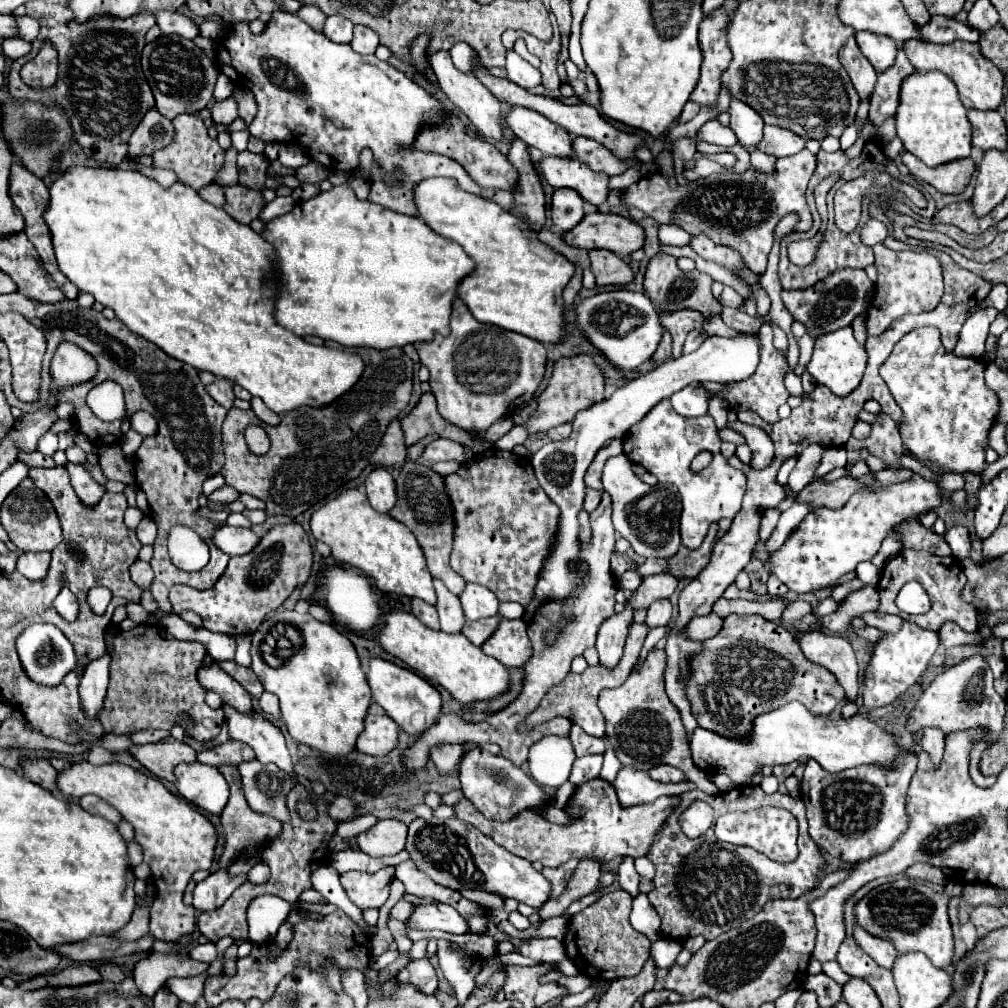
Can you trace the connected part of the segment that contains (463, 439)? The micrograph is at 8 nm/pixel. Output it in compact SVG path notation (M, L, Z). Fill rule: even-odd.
M433 394L421 396L421 402L415 406L415 410L401 420L401 428L403 428L403 434L405 434L405 446L415 444L429 434L435 434L435 436L443 436L443 438L459 442L461 446L471 448L473 454L477 454L479 450L483 452L483 450L493 448L491 442L481 444L481 440L479 442L471 440L471 436L465 430L443 420L437 412L437 402L435 402Z

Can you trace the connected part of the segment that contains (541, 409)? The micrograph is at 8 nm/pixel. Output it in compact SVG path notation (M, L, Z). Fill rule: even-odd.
M579 354L573 358L559 358L553 366L553 376L547 384L547 388L539 394L537 410L535 414L523 424L529 432L529 436L547 432L559 424L571 422L575 414L595 402L601 402L603 396L603 372L597 366L597 362L589 354Z

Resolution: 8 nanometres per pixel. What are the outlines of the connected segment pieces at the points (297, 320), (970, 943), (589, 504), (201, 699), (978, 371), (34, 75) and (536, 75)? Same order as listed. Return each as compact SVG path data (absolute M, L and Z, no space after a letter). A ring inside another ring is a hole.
M347 184L333 186L329 192L321 192L319 196L315 196L307 202L301 202L301 206L295 206L289 214L269 220L267 228L263 232L263 238L269 240L279 254L279 274L281 274L283 290L281 290L279 298L275 300L275 312L273 314L275 314L277 324L281 324L283 328L291 330L297 336L313 334L313 336L319 336L323 340L335 340L343 346L367 346L367 348L385 350L385 348L393 348L393 346L427 342L427 340L433 340L435 334L447 336L449 334L449 316L451 316L453 302L457 298L457 288L475 270L475 262L465 254L465 250L457 242L447 240L441 234L433 232L419 218L381 208L379 204L371 204L367 200L361 202Z
M966 923L961 926L961 933L968 950L973 950L978 939L975 926L971 923Z
M587 488L585 490L585 504L583 504L583 508L587 512L593 512L599 506L601 496L603 496L603 490L591 490L591 488Z
M139 624L131 632L117 632L109 638L111 650L111 682L99 714L107 734L129 734L133 730L163 728L171 730L179 716L189 716L193 726L187 736L207 742L215 738L225 720L223 710L211 710L205 704L205 692L197 682L199 662L205 648L199 642L177 640L163 626Z
M915 328L893 348L891 356L881 368L881 378L889 386L897 406L903 412L903 420L899 422L899 432L903 438L905 450L933 474L945 472L973 472L981 474L985 470L985 448L987 448L987 434L993 426L997 412L999 412L999 398L997 394L987 388L983 380L987 364L981 358L971 356L955 356L941 344L941 334L937 328Z
M45 44L33 62L27 62L21 70L25 84L35 88L49 88L57 80L57 56L51 44Z
M507 52L507 78L515 84L519 84L521 88L529 90L529 88L537 88L541 84L541 72L537 68L533 68L531 64L527 64L517 52Z

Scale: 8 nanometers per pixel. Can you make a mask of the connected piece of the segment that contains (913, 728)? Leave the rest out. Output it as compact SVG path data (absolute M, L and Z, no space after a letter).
M975 654L935 676L935 680L923 690L915 708L909 712L905 728L911 734L923 732L925 728L939 728L945 736L961 730L981 728L989 734L989 738L999 738L999 732L1003 730L1003 716L1005 700L993 688L991 668L981 654Z

